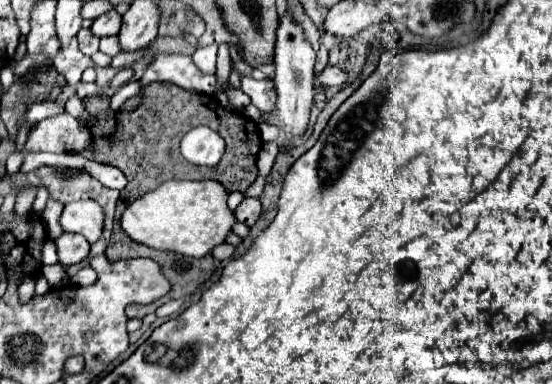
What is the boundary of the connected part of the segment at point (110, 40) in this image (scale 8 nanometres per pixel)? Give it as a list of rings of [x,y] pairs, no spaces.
[[[117,35],[101,39],[101,51],[107,53],[107,55],[111,55],[111,57],[115,57],[117,53],[121,53],[121,47],[119,47],[119,41],[117,41]]]

